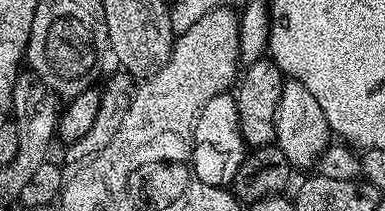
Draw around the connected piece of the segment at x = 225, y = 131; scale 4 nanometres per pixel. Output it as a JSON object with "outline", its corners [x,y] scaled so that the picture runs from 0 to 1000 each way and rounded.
{"outline":[[[587,431],[538,469],[501,588],[501,720],[496,796],[501,834],[540,877],[603,882],[623,782],[642,739],[642,692],[621,602],[616,464]]]}

